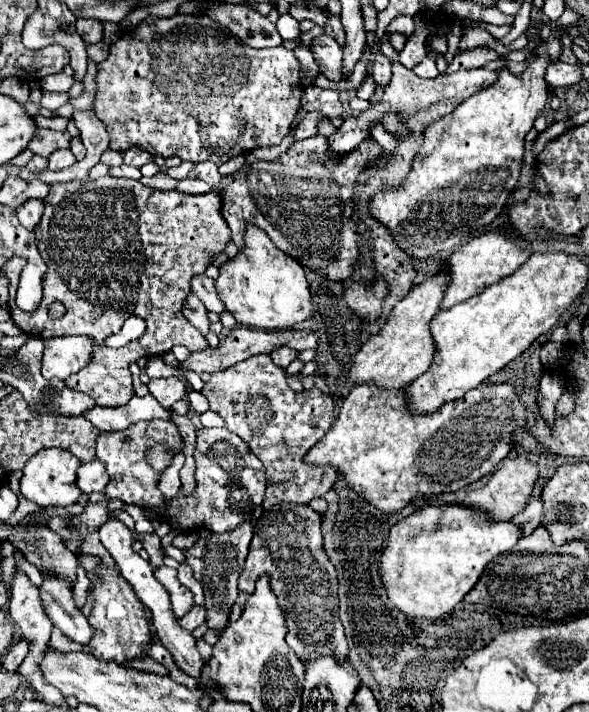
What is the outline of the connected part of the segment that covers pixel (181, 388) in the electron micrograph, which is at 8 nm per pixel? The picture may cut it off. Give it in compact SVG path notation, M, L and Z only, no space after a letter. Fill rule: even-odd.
M177 377L151 379L151 381L147 383L147 387L149 387L149 393L151 393L151 395L153 395L165 409L169 409L175 401L183 399L185 393L187 393L183 381L177 379Z

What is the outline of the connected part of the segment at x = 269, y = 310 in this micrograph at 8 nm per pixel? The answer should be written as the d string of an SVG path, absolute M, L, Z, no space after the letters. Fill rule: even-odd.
M249 225L245 231L245 249L239 251L235 259L227 261L219 273L221 275L215 281L219 299L241 325L263 331L279 331L291 329L293 325L313 317L311 289L305 269L277 249L273 241L255 225Z

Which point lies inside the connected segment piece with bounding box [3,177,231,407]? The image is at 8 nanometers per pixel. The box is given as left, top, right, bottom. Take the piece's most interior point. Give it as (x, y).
(114, 248)

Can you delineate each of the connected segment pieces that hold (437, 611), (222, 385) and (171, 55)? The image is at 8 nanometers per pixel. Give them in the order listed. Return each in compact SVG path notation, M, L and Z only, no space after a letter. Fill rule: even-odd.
M457 505L417 509L391 527L389 545L381 555L381 575L387 595L409 617L437 619L453 611L475 587L487 563L495 555L511 551L521 537L521 527L515 527L515 523L493 521L489 513L477 509Z
M255 355L233 367L227 367L225 371L213 373L201 393L209 399L211 411L219 413L225 419L225 427L231 433L239 435L265 465L267 491L265 491L263 509L271 509L273 505L281 501L295 503L295 505L307 505L311 499L323 497L333 487L337 473L339 473L335 467L313 467L303 461L307 451L329 431L329 427L335 421L335 403L331 395L323 393L319 387L313 387L309 391L293 391L287 383L285 369L277 367L269 355Z
M173 15L169 19L149 17L143 23L139 23L135 29L125 31L119 37L119 41L111 45L111 53L101 63L101 69L99 69L99 89L95 95L95 109L97 109L97 117L105 123L111 149L141 147L141 149L145 149L153 155L161 155L161 157L177 155L179 159L191 161L191 163L201 163L201 161L209 159L215 165L223 165L231 157L235 157L243 151L251 151L253 147L279 145L283 141L283 137L289 133L291 121L301 107L301 95L303 95L303 89L299 85L299 61L297 61L293 50L286 49L282 44L274 48L251 49L251 47L245 47L245 43L241 43L235 35L231 35L231 31L225 31L215 19L211 19L207 15Z

